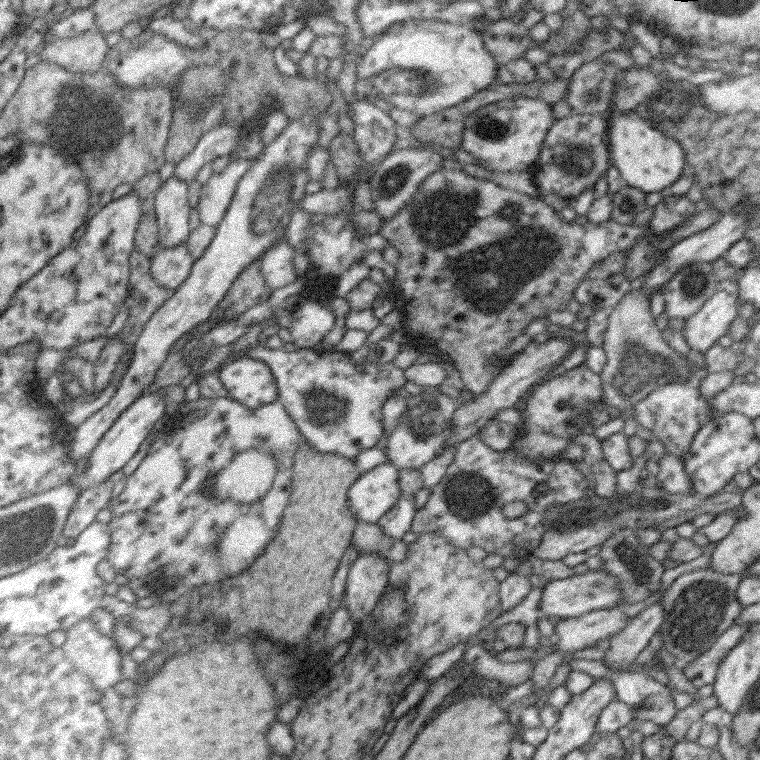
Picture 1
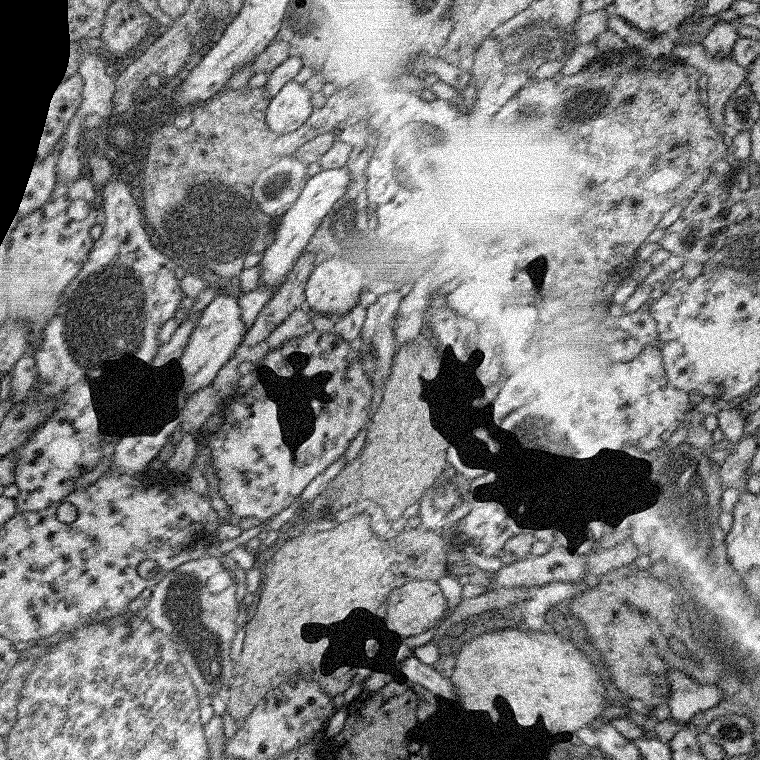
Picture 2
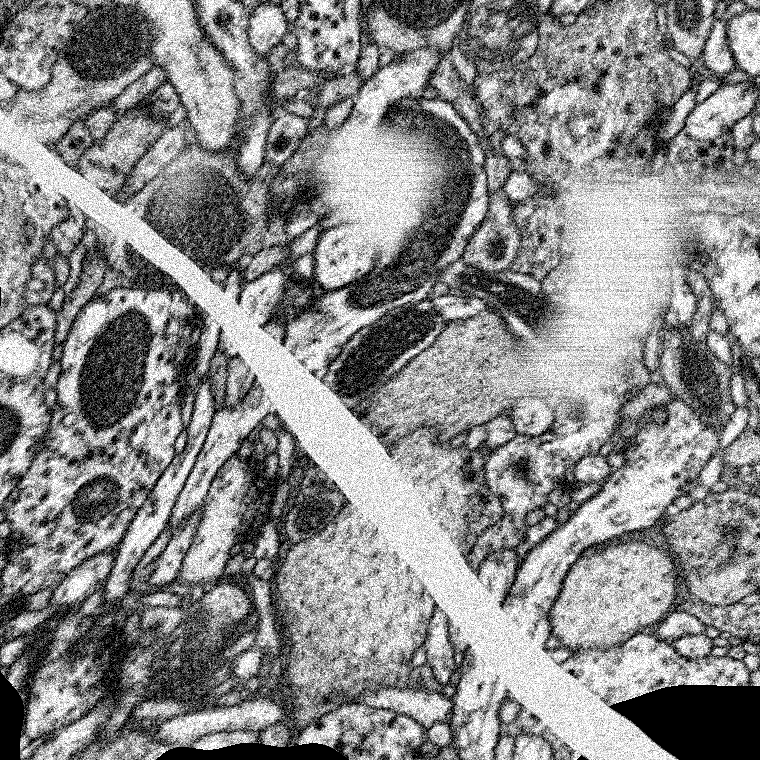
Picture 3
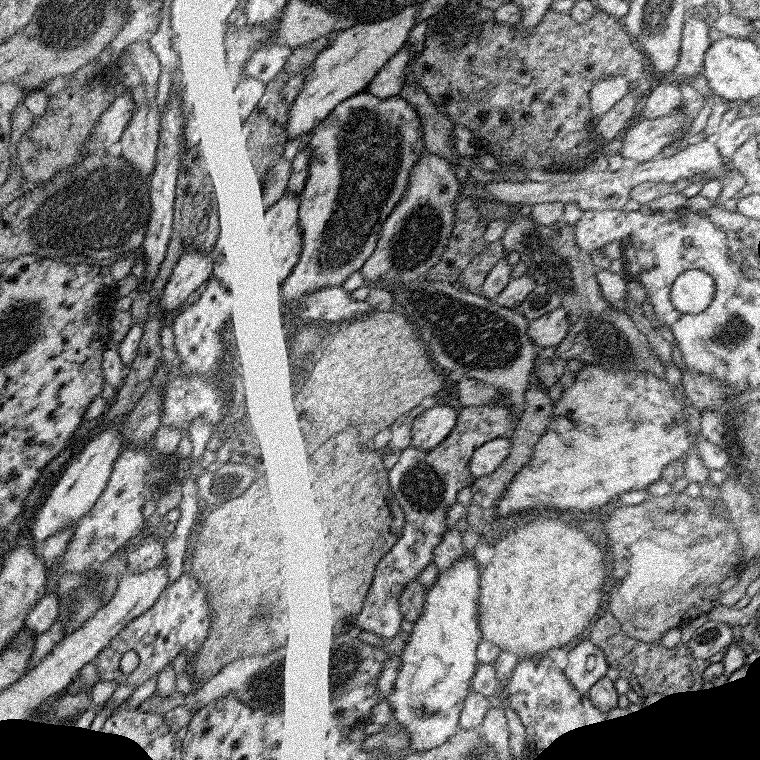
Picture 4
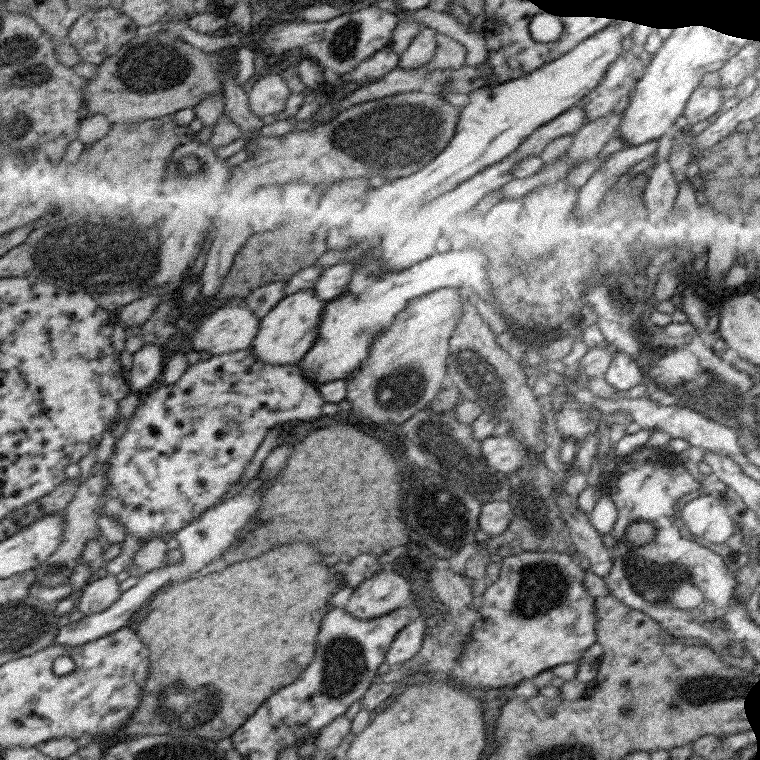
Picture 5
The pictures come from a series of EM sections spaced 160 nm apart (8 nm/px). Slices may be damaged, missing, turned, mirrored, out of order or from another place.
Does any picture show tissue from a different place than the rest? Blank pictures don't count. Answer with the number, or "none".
none

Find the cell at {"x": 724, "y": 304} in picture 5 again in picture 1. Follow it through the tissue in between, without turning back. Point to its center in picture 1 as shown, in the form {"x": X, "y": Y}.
{"x": 648, "y": 160}

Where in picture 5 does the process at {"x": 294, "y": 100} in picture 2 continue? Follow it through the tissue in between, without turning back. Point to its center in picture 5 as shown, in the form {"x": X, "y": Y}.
{"x": 270, "y": 95}

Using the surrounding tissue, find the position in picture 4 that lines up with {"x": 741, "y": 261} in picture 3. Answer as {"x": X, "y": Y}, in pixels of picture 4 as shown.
{"x": 669, "y": 268}

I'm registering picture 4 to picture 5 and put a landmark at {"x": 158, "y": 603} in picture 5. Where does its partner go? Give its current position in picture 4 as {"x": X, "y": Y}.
{"x": 214, "y": 525}

